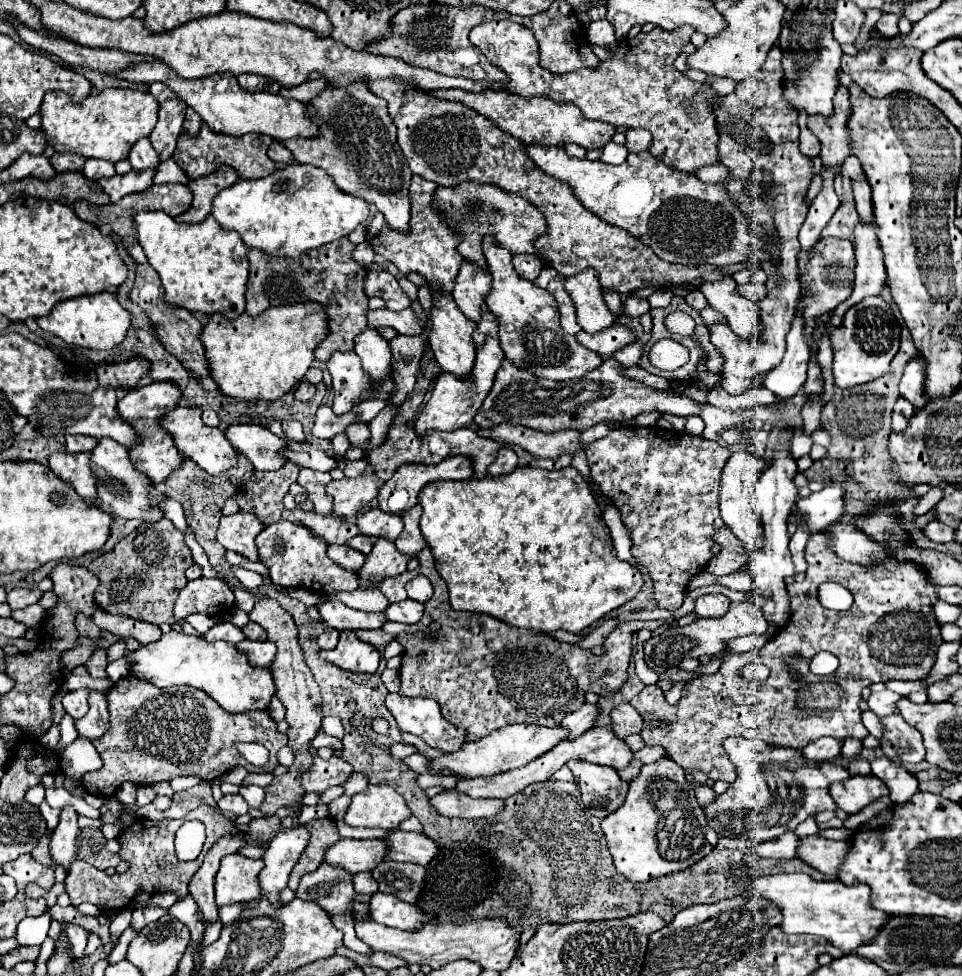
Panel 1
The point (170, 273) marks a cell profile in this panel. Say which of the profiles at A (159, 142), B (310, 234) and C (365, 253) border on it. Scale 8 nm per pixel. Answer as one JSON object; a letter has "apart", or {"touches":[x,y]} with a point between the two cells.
{"A":"apart","B":{"touches":[230,230]},"C":"apart"}

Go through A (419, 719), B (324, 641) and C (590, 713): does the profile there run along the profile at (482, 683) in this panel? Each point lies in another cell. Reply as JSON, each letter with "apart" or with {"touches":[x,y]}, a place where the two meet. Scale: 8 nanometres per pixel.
{"A":{"touches":[440,711]},"B":"apart","C":{"touches":[571,712]}}

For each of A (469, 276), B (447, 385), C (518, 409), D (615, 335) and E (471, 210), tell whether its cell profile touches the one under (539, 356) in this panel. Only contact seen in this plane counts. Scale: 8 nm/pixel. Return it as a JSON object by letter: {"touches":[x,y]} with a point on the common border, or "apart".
{"A":{"touches":[490,288]},"B":{"touches":[501,347]},"C":{"touches":[547,378]},"D":{"touches":[587,347]},"E":{"touches":[496,246]}}

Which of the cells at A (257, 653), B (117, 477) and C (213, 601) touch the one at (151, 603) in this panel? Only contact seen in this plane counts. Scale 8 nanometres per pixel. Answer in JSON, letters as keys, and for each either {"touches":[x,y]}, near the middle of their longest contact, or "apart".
{"A":"apart","B":{"touches":[152,520]},"C":{"touches":[175,602]}}

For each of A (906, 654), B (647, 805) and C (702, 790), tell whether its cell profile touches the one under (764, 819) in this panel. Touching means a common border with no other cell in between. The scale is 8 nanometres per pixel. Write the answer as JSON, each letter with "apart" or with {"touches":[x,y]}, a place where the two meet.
{"A":{"touches":[750,738]},"B":{"touches":[707,822]},"C":{"touches":[711,802]}}

